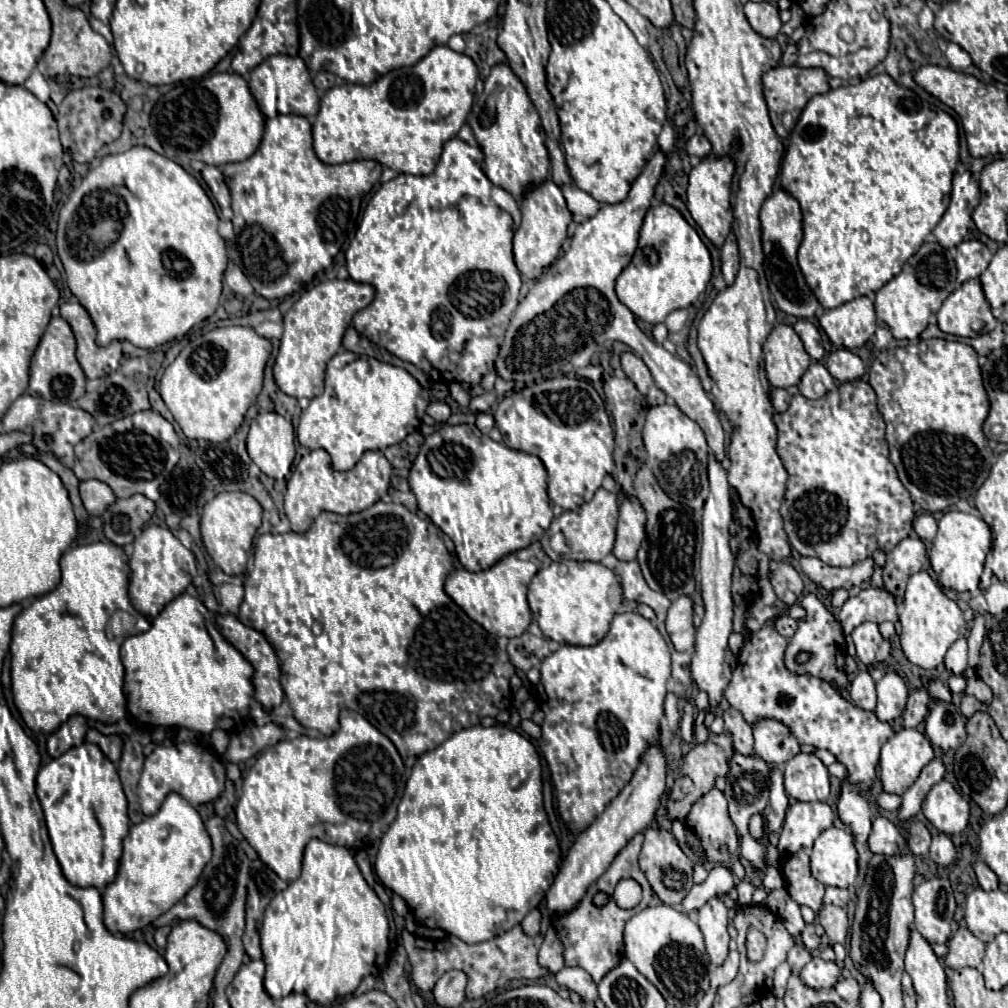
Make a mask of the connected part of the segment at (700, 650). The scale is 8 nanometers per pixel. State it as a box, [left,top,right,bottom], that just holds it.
[691,453,735,707]

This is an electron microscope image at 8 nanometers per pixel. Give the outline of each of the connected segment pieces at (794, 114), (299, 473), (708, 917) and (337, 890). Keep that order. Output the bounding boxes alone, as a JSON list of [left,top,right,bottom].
[[763,65,829,139],[285,449,391,533],[697,899,729,965],[259,839,389,1005]]

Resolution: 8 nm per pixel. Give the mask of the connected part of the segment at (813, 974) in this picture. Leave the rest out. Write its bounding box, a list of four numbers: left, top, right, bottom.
[799,957,841,989]

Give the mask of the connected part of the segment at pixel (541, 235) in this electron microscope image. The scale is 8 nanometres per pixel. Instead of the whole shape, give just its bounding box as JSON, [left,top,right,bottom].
[513,179,571,281]

